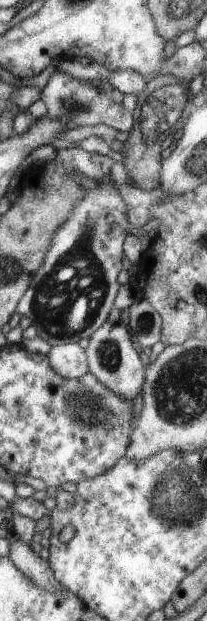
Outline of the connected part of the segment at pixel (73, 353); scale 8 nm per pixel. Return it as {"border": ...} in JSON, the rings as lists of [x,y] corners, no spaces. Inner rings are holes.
{"border":[[[76,342],[51,346],[48,353],[48,365],[56,371],[59,377],[76,379],[88,372],[84,349]]]}

